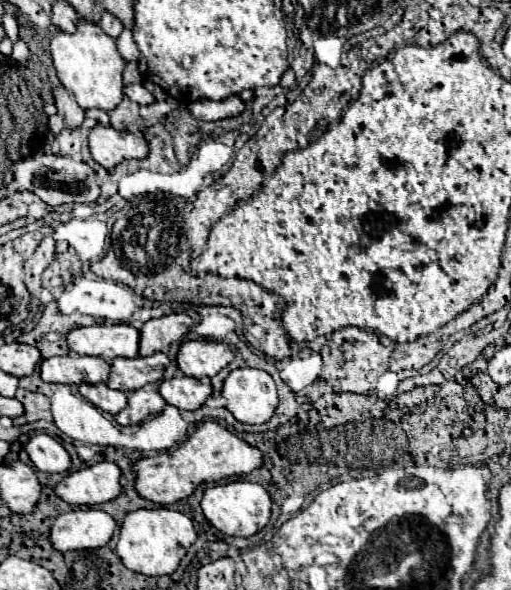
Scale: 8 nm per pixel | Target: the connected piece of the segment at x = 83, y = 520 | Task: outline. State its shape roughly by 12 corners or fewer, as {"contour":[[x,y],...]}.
{"contour":[[103,510],[55,518],[59,552],[105,546],[115,520]]}

